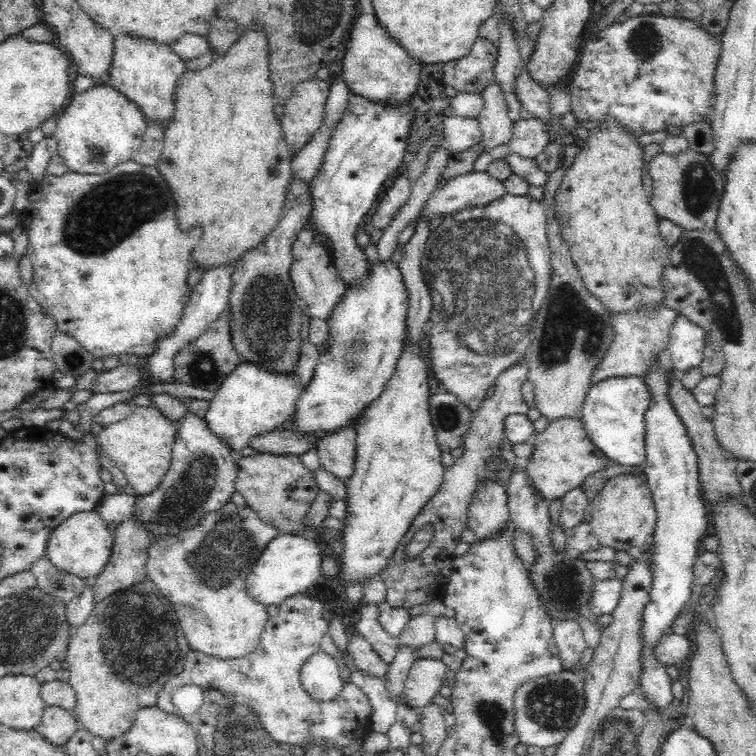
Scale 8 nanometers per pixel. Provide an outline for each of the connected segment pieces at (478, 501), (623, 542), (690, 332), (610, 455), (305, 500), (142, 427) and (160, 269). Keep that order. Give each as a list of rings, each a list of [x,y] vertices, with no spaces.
[[[488,481],[476,488],[468,508],[468,528],[474,530],[476,540],[498,536],[510,522],[507,493],[501,481]]]
[[[616,476],[592,499],[592,534],[601,546],[608,546],[615,552],[626,552],[628,548],[650,545],[657,523],[657,512],[653,494],[646,481],[640,476]]]
[[[677,316],[670,328],[667,344],[676,372],[681,374],[701,363],[706,334],[707,332],[692,320],[688,320],[687,316]]]
[[[608,377],[587,390],[578,417],[586,436],[608,460],[626,467],[641,466],[645,462],[645,414],[650,402],[650,387],[643,377]]]
[[[256,452],[248,457],[237,457],[236,462],[235,490],[243,496],[247,507],[256,512],[260,520],[277,528],[278,534],[294,532],[310,538],[312,530],[306,529],[304,518],[320,489],[315,475],[302,463],[300,456]]]
[[[138,407],[130,416],[104,426],[98,434],[100,444],[118,470],[124,474],[136,495],[150,494],[171,466],[171,450],[178,432],[177,425],[168,420],[156,407]]]
[[[132,160],[120,163],[110,172],[104,174],[87,175],[70,170],[61,176],[44,174],[38,186],[30,194],[28,206],[20,213],[20,223],[26,229],[29,240],[25,254],[33,267],[31,281],[27,284],[29,296],[42,307],[43,312],[48,317],[54,319],[59,333],[72,337],[82,348],[86,349],[86,352],[89,352],[94,360],[114,358],[114,356],[137,356],[140,359],[150,356],[161,338],[174,334],[174,328],[177,327],[182,318],[182,311],[184,311],[185,304],[190,298],[190,294],[186,292],[185,280],[188,276],[188,270],[192,268],[190,256],[192,256],[194,246],[200,240],[200,230],[192,230],[188,234],[178,232],[172,206],[168,206],[164,210],[162,220],[160,220],[160,206],[164,206],[162,200],[168,198],[164,188],[166,188],[166,184],[164,184],[161,173],[157,171],[156,167],[150,168],[136,164]]]

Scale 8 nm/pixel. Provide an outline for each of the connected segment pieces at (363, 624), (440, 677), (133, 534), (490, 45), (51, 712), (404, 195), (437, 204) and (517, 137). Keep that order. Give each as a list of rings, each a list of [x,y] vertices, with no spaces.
[[[367,602],[361,606],[356,622],[358,634],[371,644],[371,647],[386,663],[391,664],[399,648],[397,638],[390,636],[378,621],[384,609],[382,603]]]
[[[442,659],[415,660],[405,681],[404,704],[417,711],[429,706],[446,683],[446,672],[446,663]]]
[[[131,517],[128,520],[124,520],[124,522],[120,522],[113,535],[114,546],[110,554],[110,560],[102,568],[102,572],[99,572],[97,577],[91,579],[92,600],[94,604],[98,604],[98,601],[118,590],[126,589],[148,578],[146,562],[148,560],[148,548],[153,540],[149,532],[146,532],[145,528],[141,527],[140,521],[134,520]]]
[[[478,36],[466,56],[443,64],[444,84],[456,88],[458,92],[482,94],[483,89],[495,80],[498,55],[498,43]]]
[[[50,706],[45,708],[42,724],[35,731],[56,746],[66,745],[80,728],[71,710],[62,706]]]
[[[399,173],[392,181],[392,186],[386,190],[386,194],[380,200],[380,206],[374,213],[369,229],[386,228],[393,220],[394,214],[408,202],[411,194],[412,185],[410,184],[407,174]]]
[[[472,172],[464,176],[456,176],[445,181],[432,192],[431,198],[423,208],[423,216],[432,220],[436,215],[452,215],[452,212],[464,210],[466,207],[484,206],[507,194],[501,180],[484,172]]]
[[[536,117],[520,119],[514,123],[509,150],[522,158],[535,159],[549,144],[549,132],[546,125]]]

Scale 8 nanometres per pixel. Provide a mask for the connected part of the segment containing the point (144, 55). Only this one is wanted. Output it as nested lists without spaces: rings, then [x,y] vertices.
[[[129,34],[113,38],[114,56],[108,84],[141,109],[148,125],[160,124],[166,128],[174,118],[175,88],[179,77],[186,72],[185,62],[170,46],[156,44],[153,40],[142,40]]]

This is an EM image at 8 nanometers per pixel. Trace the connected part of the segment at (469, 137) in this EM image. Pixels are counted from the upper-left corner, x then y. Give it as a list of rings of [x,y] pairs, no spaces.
[[[453,114],[442,122],[443,142],[449,153],[458,154],[472,148],[481,141],[481,130],[477,119]]]

